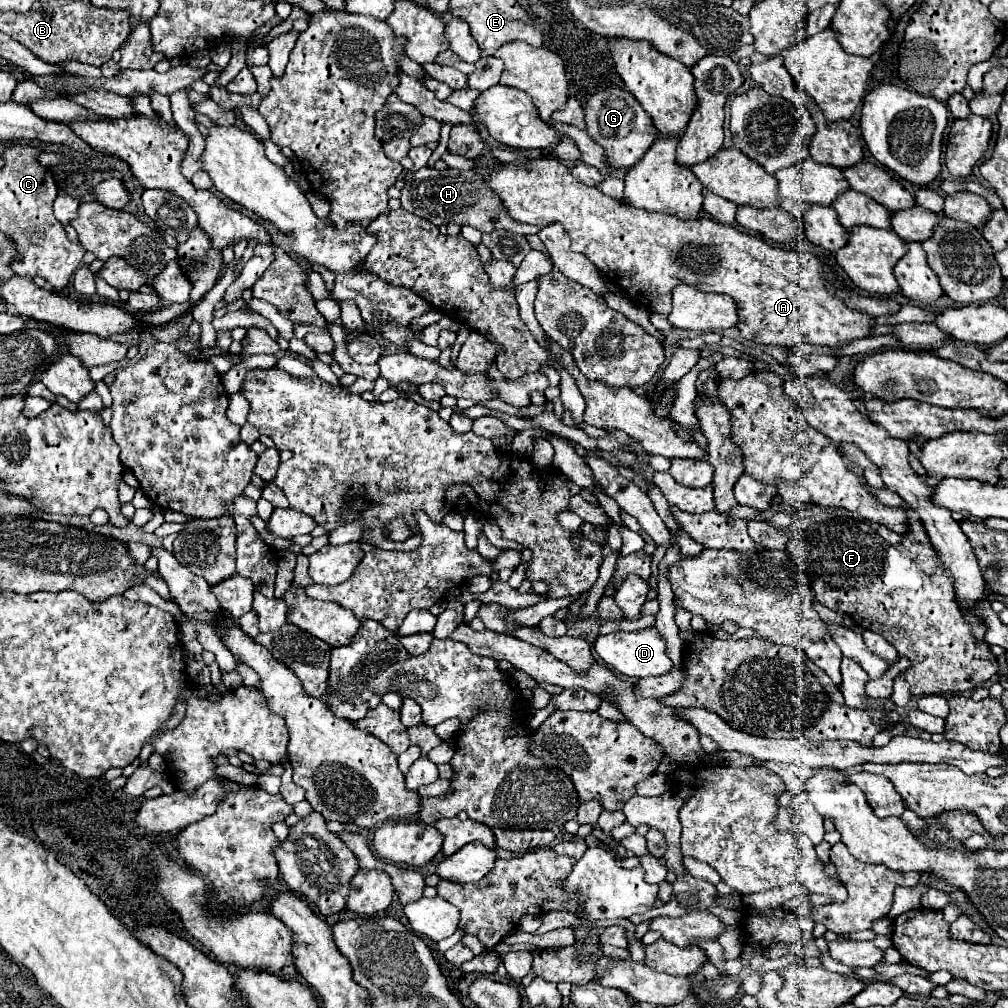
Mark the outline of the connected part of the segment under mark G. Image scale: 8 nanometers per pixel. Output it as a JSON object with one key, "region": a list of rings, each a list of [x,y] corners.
{"region":[[[606,87],[588,99],[586,103],[586,123],[588,135],[600,143],[614,167],[632,167],[646,153],[646,149],[658,137],[652,117],[640,107],[638,99],[620,87]]]}

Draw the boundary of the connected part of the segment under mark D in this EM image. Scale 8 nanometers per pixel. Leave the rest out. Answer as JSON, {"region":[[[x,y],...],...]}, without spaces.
{"region":[[[654,627],[644,629],[644,631],[634,631],[634,633],[610,633],[610,635],[600,635],[594,643],[594,649],[598,653],[598,657],[614,667],[618,673],[630,675],[630,677],[650,677],[650,675],[664,675],[670,671],[672,661],[666,655],[666,643],[662,641],[662,637],[656,633]]]}

